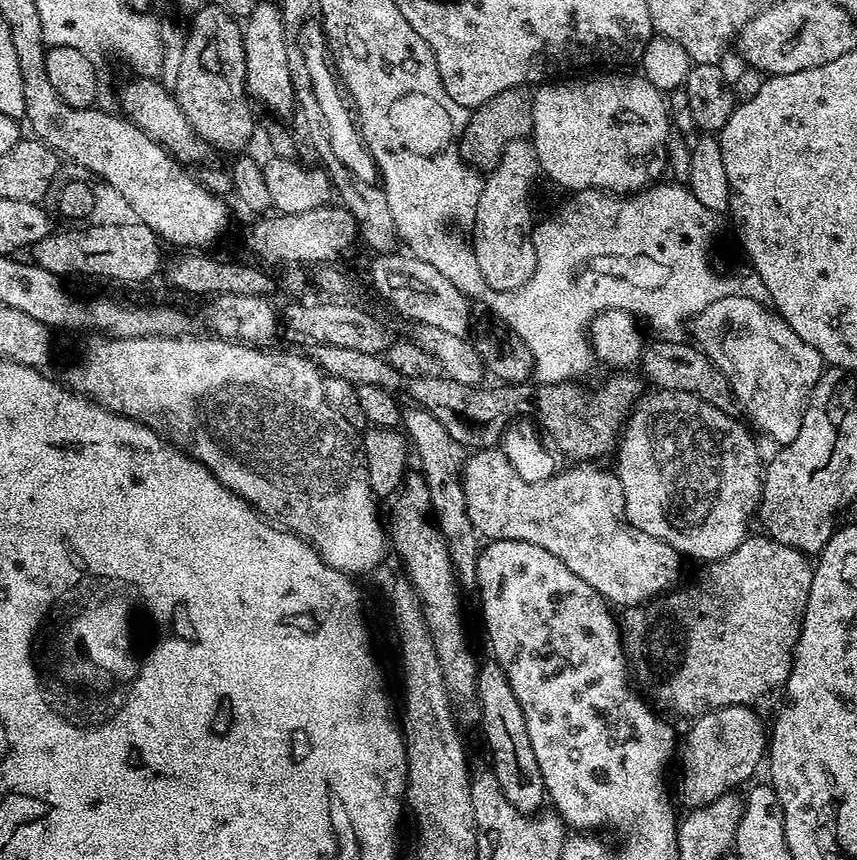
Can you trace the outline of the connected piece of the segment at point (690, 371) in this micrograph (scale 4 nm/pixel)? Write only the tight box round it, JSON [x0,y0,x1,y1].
[642,339,736,416]

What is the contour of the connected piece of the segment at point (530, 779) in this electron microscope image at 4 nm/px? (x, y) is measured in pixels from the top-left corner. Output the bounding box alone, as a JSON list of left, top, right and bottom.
[476,658,546,813]

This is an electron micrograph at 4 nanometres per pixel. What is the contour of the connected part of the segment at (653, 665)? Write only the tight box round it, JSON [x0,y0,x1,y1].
[622,534,814,718]

